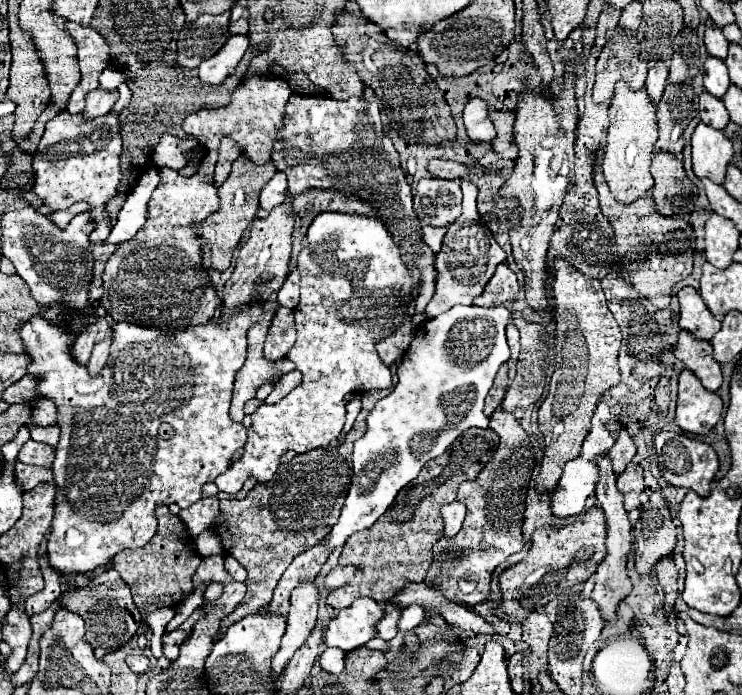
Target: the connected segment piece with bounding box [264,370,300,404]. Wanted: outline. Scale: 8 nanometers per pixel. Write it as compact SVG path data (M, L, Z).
M294 370L294 372L288 372L288 374L284 374L278 382L276 382L276 386L274 386L274 390L270 392L270 396L264 400L266 404L276 404L278 400L282 400L286 394L290 394L292 392L292 388L296 388L298 386L298 370Z

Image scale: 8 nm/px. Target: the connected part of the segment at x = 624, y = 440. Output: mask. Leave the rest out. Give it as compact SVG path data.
M620 430L618 440L610 448L610 458L612 458L614 474L622 474L624 468L626 468L626 464L634 458L634 454L636 454L636 446L634 446L632 438L628 436L626 430Z

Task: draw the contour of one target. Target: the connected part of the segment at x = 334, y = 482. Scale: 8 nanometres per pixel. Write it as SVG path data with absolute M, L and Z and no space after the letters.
M368 390L360 394L362 410L346 434L346 440L332 448L318 448L306 454L298 454L290 462L284 462L270 482L256 484L244 500L220 500L220 516L212 524L218 532L226 554L232 554L246 570L246 596L242 604L222 618L218 634L244 616L260 612L272 600L272 592L290 566L294 556L320 544L328 536L340 516L344 496L352 476L352 444L366 432L366 416L374 404L390 390Z

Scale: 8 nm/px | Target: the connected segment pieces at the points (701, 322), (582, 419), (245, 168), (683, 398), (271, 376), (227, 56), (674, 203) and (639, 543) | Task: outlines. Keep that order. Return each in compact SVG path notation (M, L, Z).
M686 286L676 296L680 302L680 328L692 332L696 338L710 340L720 330L720 320L708 312L700 292Z
M562 256L554 258L552 276L556 356L548 396L538 408L538 426L544 434L544 458L540 474L536 478L536 488L540 488L540 492L554 490L566 462L580 454L580 446L590 430L590 418L596 410L600 396L620 382L618 348L622 332L606 306L600 282L584 276Z
M240 154L232 162L230 176L224 180L224 184L218 186L220 208L214 214L210 214L206 220L200 220L198 224L192 224L192 228L198 234L198 238L204 244L208 244L208 248L210 248L210 268L212 270L224 272L230 266L232 252L238 246L238 242L242 238L242 232L252 222L252 218L256 216L258 194L260 194L262 186L274 176L274 172L276 172L276 168L272 168L272 162L266 162L264 166L258 166L252 160L248 160L244 154Z
M684 368L678 378L676 424L692 434L708 434L720 420L724 404L716 392L702 388L700 380Z
M268 300L264 304L264 318L262 322L254 324L248 330L248 358L244 362L244 366L238 370L236 374L236 382L234 382L234 396L232 396L232 406L230 406L230 416L232 420L242 422L244 412L242 406L254 398L258 386L262 386L264 382L276 382L278 380L278 372L274 370L274 364L268 362L262 356L262 344L264 344L264 336L268 332L268 324L274 316L278 308L278 302Z
M236 34L232 36L212 58L204 60L198 70L198 78L204 84L222 84L238 66L240 58L248 50L248 36Z
M666 152L656 154L652 158L650 174L654 178L652 198L658 214L688 220L698 198L698 188L688 180L682 160Z
M658 492L640 508L640 518L632 530L636 572L648 576L658 560L670 556L676 548L676 526Z

